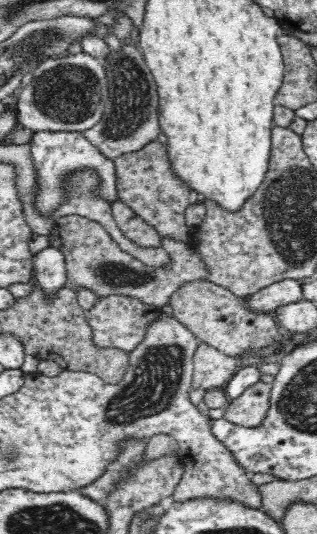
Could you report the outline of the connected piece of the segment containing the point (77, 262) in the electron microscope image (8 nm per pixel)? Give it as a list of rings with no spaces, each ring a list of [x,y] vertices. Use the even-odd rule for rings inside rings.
[[[67,215],[55,219],[54,227],[48,233],[49,245],[63,252],[67,281],[65,287],[72,290],[89,289],[97,297],[123,295],[141,300],[157,307],[166,305],[183,283],[206,280],[208,272],[199,254],[190,243],[183,243],[170,237],[161,236],[161,247],[169,254],[170,263],[164,267],[144,265],[129,252],[123,251],[96,221],[80,215]]]

